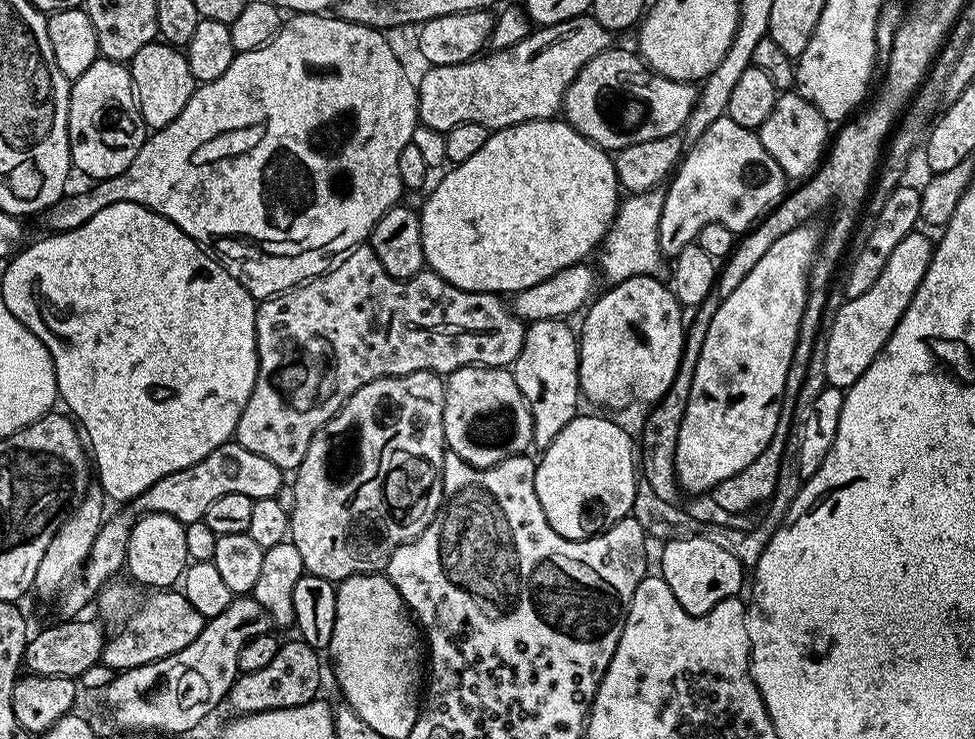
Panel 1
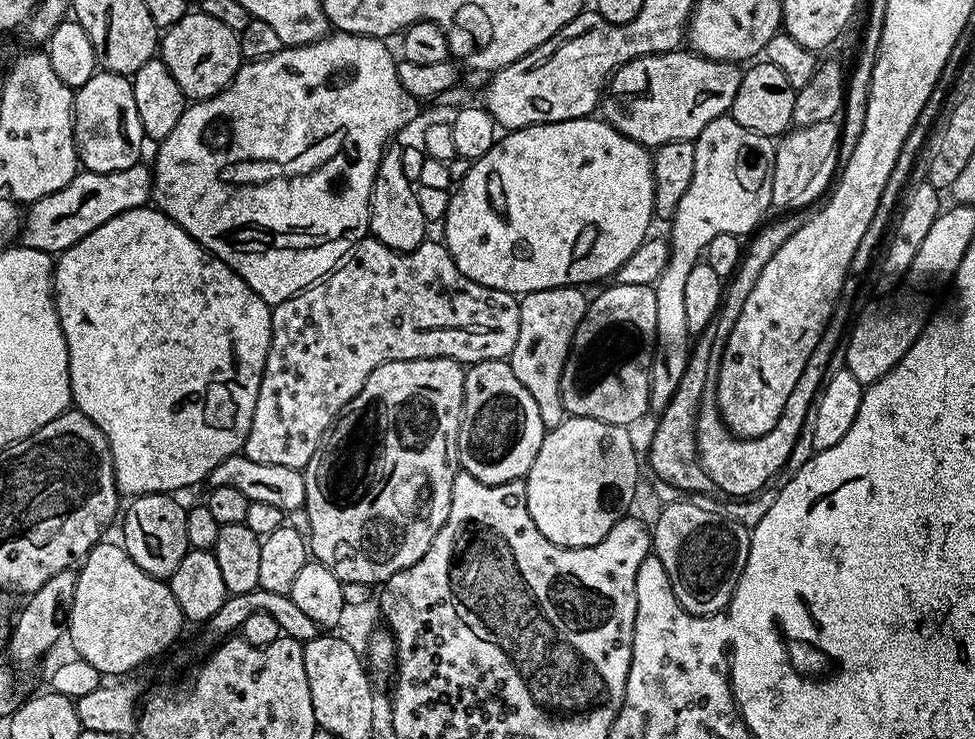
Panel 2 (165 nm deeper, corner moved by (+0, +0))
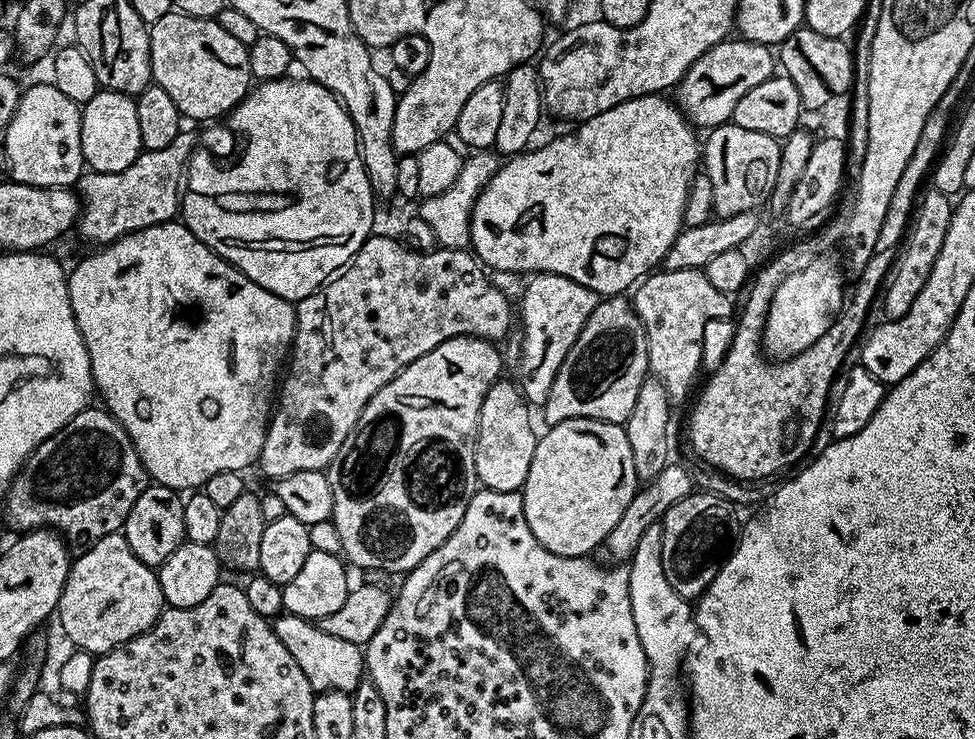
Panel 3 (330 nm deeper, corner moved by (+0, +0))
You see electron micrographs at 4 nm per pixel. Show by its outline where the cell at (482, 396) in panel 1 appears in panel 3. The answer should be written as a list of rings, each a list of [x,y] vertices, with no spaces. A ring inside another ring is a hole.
[[[501,378],[490,386],[490,390],[486,390],[476,431],[476,478],[483,487],[499,492],[520,492],[523,489],[526,474],[530,474],[530,462],[534,458],[538,439],[538,432],[532,429],[532,416],[528,411],[530,405],[513,381],[511,384],[507,378]]]

